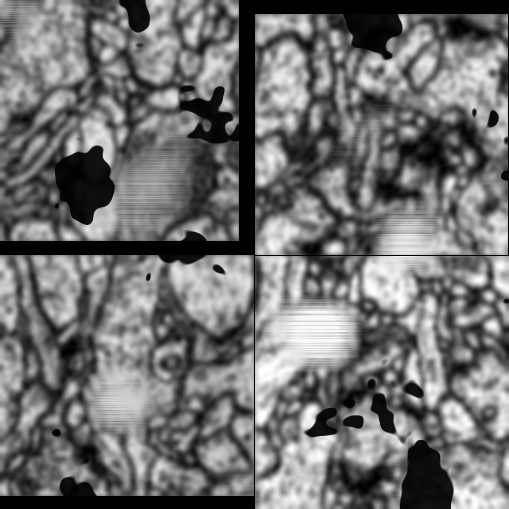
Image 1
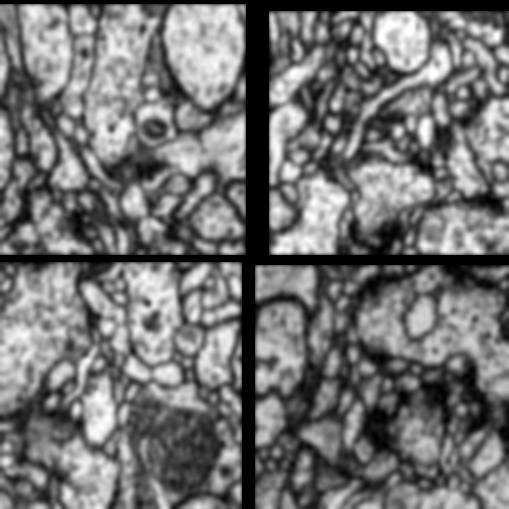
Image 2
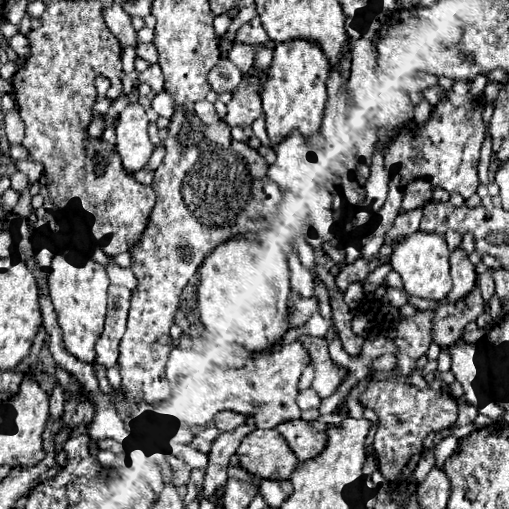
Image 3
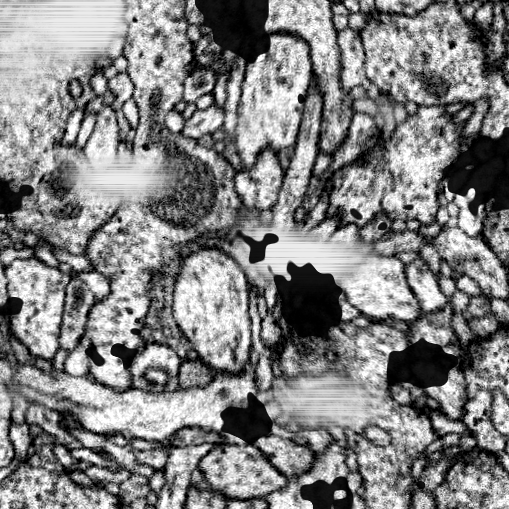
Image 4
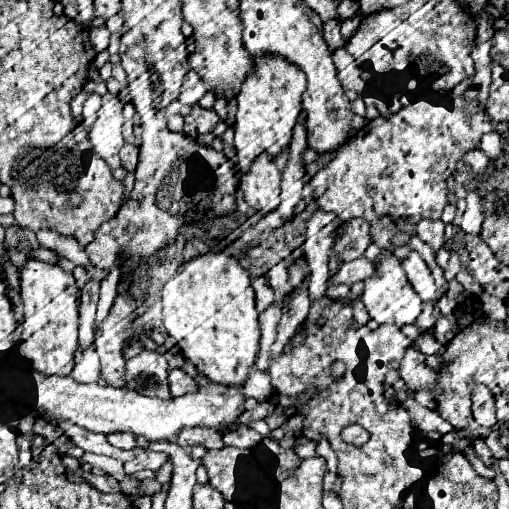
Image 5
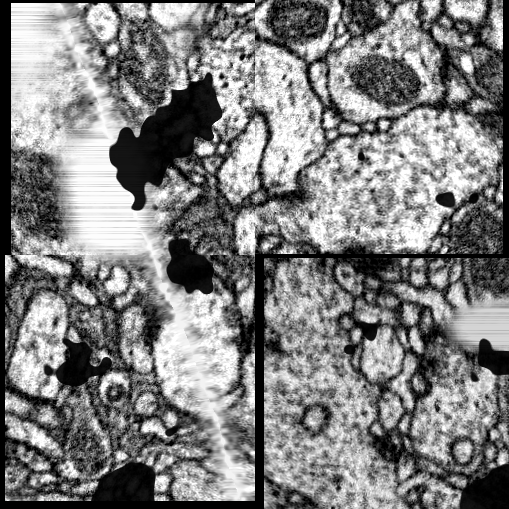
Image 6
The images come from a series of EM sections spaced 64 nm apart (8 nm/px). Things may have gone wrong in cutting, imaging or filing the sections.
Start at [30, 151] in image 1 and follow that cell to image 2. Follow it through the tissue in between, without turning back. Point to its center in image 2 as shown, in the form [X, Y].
[51, 404]

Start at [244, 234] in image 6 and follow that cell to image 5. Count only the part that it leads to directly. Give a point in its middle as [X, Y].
[260, 187]

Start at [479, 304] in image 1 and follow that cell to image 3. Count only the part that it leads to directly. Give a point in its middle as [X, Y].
[447, 322]

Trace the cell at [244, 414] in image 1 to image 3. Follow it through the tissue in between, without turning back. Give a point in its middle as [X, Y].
[306, 443]

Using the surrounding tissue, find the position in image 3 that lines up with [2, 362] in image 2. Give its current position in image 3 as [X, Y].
[38, 100]

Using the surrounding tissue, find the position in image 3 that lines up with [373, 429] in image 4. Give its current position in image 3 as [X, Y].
[393, 411]

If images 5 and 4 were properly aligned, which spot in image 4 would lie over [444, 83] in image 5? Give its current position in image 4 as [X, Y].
[446, 97]

